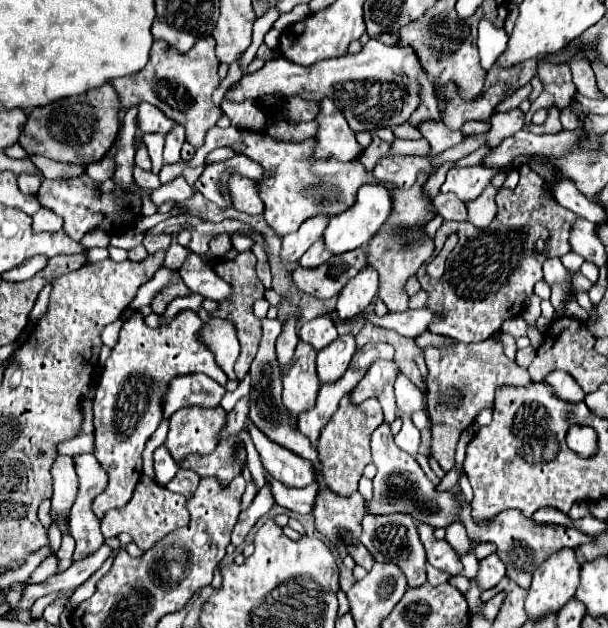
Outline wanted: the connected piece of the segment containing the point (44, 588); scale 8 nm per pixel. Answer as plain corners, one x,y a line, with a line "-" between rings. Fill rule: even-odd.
101,546
93,556
87,556
83,558
81,562
75,562
69,570
65,572
59,572
59,574
53,574
51,578
47,578
45,582
39,582
39,584
29,584
25,594
23,594
23,600
17,608
29,608
37,598
41,596
47,596
47,594
57,594
61,590
73,590
77,588
79,584
83,584
95,570
99,570
99,566
107,560
107,556
111,554
111,548
109,546

